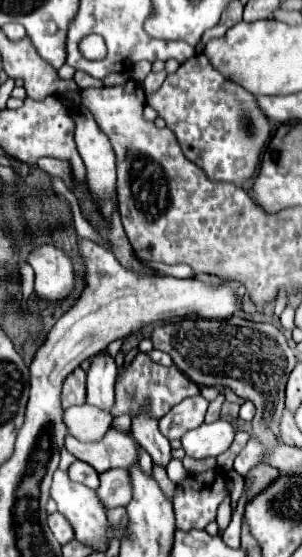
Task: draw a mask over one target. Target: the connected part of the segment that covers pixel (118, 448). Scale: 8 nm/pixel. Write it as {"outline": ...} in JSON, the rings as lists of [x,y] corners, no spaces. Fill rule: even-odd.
{"outline":[[[109,429],[103,439],[95,443],[83,443],[71,433],[67,433],[65,449],[79,461],[89,463],[97,473],[115,467],[129,467],[129,463],[137,459],[137,441],[117,429]]]}

